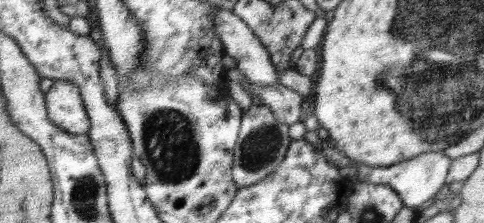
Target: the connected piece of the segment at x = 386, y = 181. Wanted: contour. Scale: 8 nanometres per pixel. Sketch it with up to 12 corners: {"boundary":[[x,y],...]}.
{"boundary":[[424,153],[382,168],[358,163],[358,182],[390,186],[419,207],[444,186],[452,159]]}

